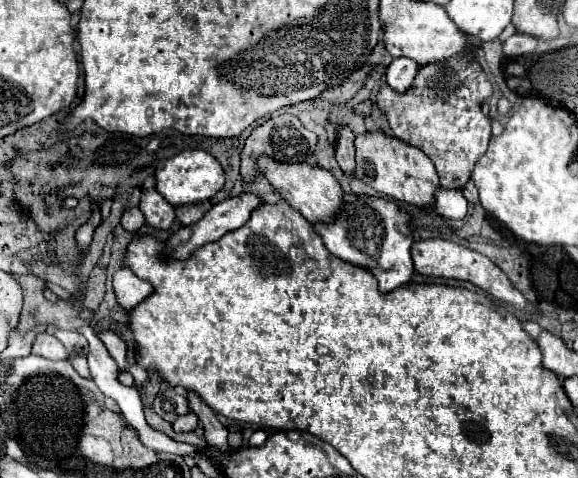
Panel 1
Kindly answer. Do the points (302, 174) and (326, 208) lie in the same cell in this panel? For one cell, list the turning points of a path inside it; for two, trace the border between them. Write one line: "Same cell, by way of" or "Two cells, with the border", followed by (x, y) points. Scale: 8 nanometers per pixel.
Same cell, by way of (316, 190)

